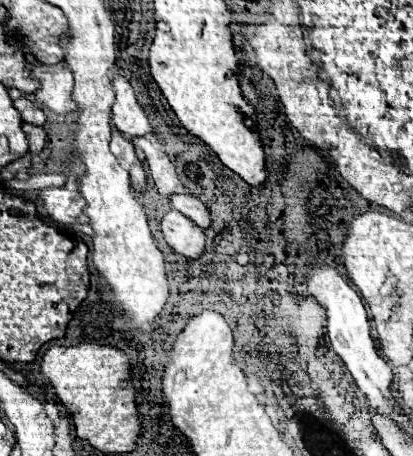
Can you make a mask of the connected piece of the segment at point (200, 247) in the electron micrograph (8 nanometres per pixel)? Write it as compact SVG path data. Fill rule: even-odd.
M169 210L161 222L163 236L167 244L187 256L187 258L201 258L205 254L205 232L193 220L183 216L177 210Z

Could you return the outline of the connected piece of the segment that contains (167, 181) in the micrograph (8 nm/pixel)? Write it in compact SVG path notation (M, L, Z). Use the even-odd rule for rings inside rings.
M133 138L133 146L135 148L143 148L145 156L147 156L147 164L151 168L151 176L153 176L153 180L155 180L157 190L159 190L161 196L171 198L173 194L191 194L181 184L181 180L177 178L175 166L173 166L173 162L169 160L169 156L163 150L159 150L147 138Z

